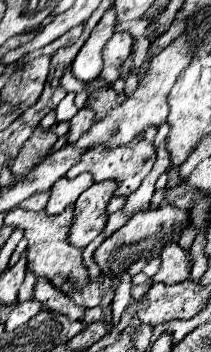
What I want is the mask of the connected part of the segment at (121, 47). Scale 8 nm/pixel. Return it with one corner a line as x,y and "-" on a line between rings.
115,31
113,33
113,37
107,41
107,47
103,49
105,65
101,71
101,79
105,79
107,83
115,83
119,79
121,65
129,57
131,45
133,45
131,33
127,33
127,31

